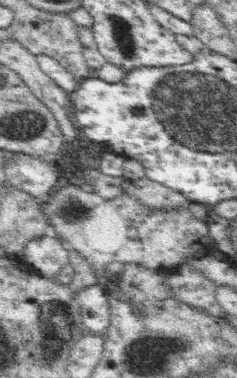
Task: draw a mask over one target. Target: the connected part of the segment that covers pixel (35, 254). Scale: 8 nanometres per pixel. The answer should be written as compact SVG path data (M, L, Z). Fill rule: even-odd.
M47 234L36 241L30 240L23 249L21 260L30 264L36 273L40 273L44 278L54 280L62 271L62 268L70 263L69 250L54 235Z

